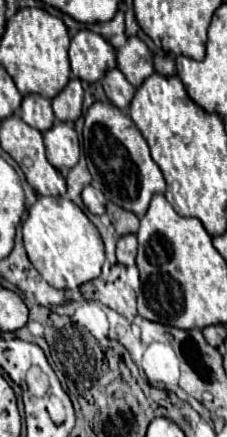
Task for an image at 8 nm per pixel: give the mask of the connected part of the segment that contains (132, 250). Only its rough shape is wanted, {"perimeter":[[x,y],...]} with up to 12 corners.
{"perimeter":[[133,233],[119,237],[117,261],[133,265],[137,237]]}

